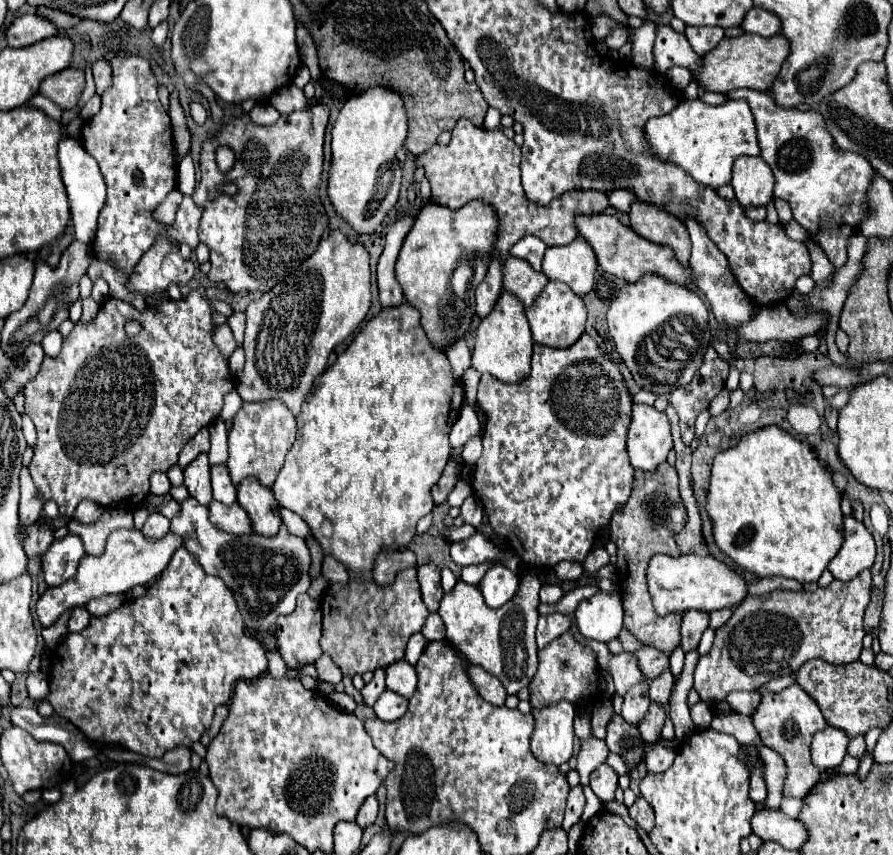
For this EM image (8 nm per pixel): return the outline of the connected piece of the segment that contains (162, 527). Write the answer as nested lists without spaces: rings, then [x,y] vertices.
[[[152,512],[146,520],[146,524],[142,526],[142,534],[146,538],[150,538],[152,542],[156,542],[168,534],[168,528],[170,528],[170,520],[158,512]]]

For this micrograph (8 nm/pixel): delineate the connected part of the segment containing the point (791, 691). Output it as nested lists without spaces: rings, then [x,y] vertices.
[[[792,684],[778,694],[766,694],[756,712],[752,714],[752,724],[762,736],[762,742],[774,752],[778,752],[786,762],[786,780],[782,796],[804,798],[814,788],[814,784],[820,780],[822,774],[822,770],[818,770],[810,760],[812,736],[820,732],[822,726],[826,726],[826,720],[818,704],[798,684]]]

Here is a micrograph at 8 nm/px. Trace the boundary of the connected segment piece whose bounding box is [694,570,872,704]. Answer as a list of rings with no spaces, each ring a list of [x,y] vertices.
[[[864,570],[850,582],[832,580],[830,586],[818,588],[816,592],[776,590],[764,596],[748,596],[734,610],[730,620],[716,630],[712,650],[698,660],[694,690],[700,694],[700,700],[706,704],[716,704],[734,690],[756,690],[770,678],[796,672],[798,666],[802,666],[812,658],[822,658],[836,666],[854,662],[862,652],[862,638],[866,634],[862,620],[870,604],[870,588],[872,588],[872,574],[870,570]]]

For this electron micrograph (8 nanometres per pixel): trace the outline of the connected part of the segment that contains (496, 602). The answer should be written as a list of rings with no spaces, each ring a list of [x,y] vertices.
[[[494,566],[484,574],[478,588],[484,596],[484,602],[490,608],[498,608],[516,594],[518,576],[514,572],[510,572],[506,566]]]

